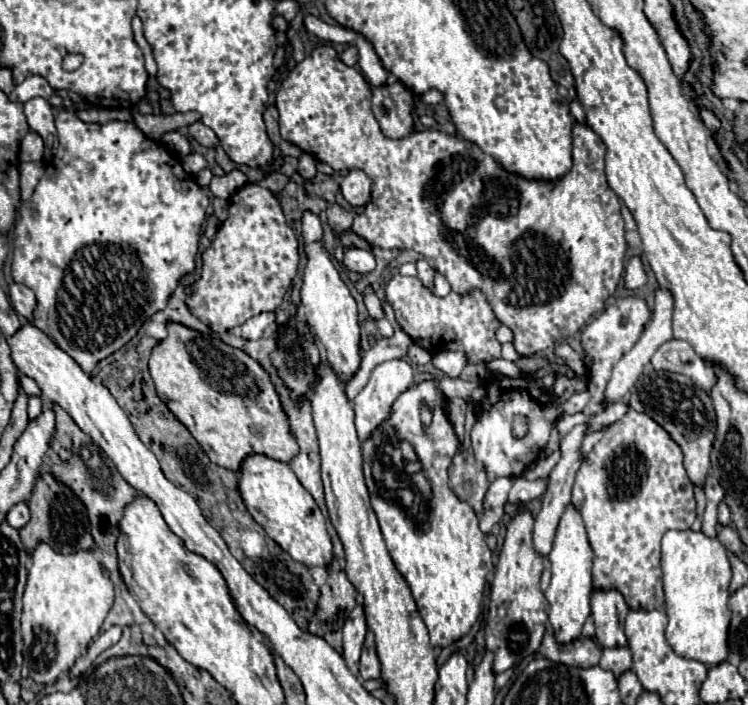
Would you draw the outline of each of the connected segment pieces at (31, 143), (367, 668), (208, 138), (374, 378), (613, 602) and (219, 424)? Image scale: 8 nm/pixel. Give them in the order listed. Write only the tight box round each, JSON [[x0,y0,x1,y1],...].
[[20,132,44,162],[360,634,380,680],[188,122,218,148],[352,360,414,440],[590,588,628,648],[150,322,298,472]]

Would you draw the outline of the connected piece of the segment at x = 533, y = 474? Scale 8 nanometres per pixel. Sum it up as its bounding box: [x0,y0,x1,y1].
[523,451,560,479]

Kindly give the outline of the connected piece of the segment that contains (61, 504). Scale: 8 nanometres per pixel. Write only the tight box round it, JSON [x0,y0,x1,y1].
[20,474,94,554]

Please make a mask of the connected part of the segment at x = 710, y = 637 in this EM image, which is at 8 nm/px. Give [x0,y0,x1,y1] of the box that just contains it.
[662,530,732,666]

